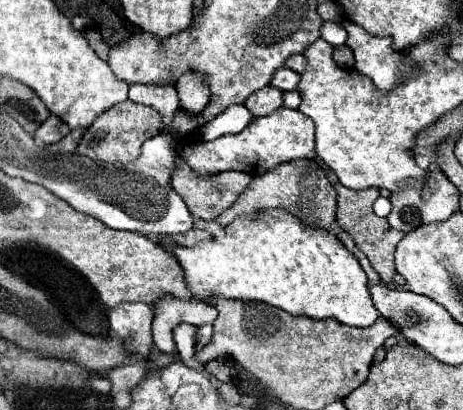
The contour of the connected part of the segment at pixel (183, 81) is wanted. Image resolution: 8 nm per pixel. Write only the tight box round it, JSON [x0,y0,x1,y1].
[175,71,211,115]

